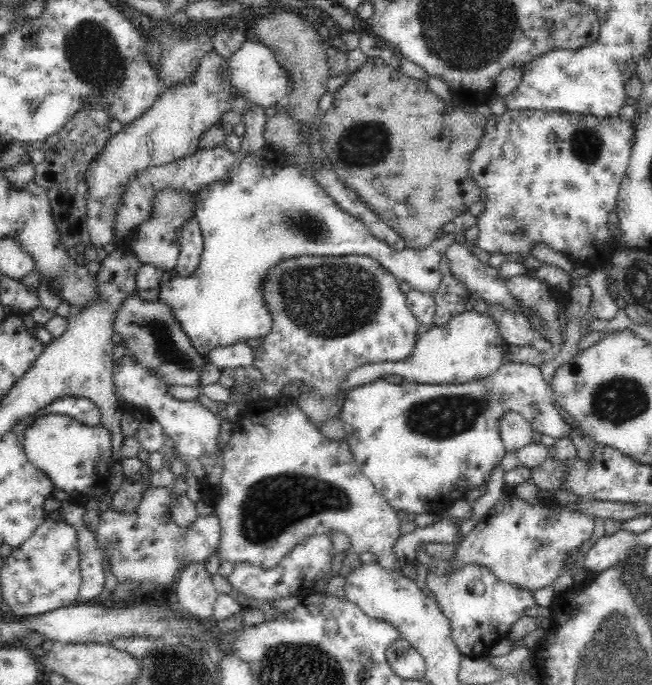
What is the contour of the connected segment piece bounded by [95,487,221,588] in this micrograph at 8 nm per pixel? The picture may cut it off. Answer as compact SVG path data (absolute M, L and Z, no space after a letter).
M150 487L143 494L136 512L114 513L110 507L102 512L95 539L103 554L110 554L112 574L118 583L134 581L142 585L156 582L165 588L189 563L203 563L220 548L221 524L215 514L198 515L189 529L182 529L173 519L166 519L168 504L169 487Z

